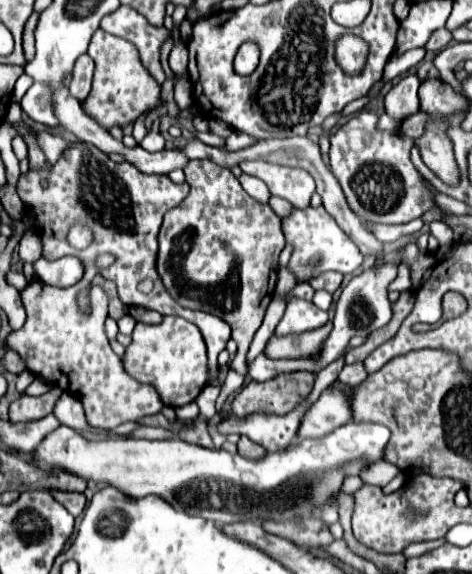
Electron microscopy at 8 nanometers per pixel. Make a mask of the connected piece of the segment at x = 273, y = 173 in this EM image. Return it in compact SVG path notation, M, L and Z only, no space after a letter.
M240 162L242 172L252 174L266 182L272 194L286 198L294 208L308 208L310 198L316 192L316 182L310 172L302 168L288 168L268 162Z

